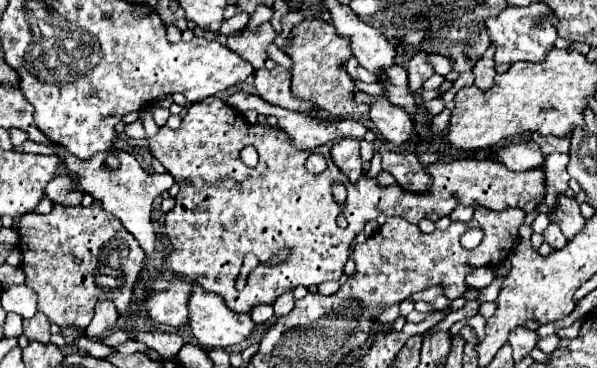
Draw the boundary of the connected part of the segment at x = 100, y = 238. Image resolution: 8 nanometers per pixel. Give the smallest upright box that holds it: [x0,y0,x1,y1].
[17,204,145,328]

